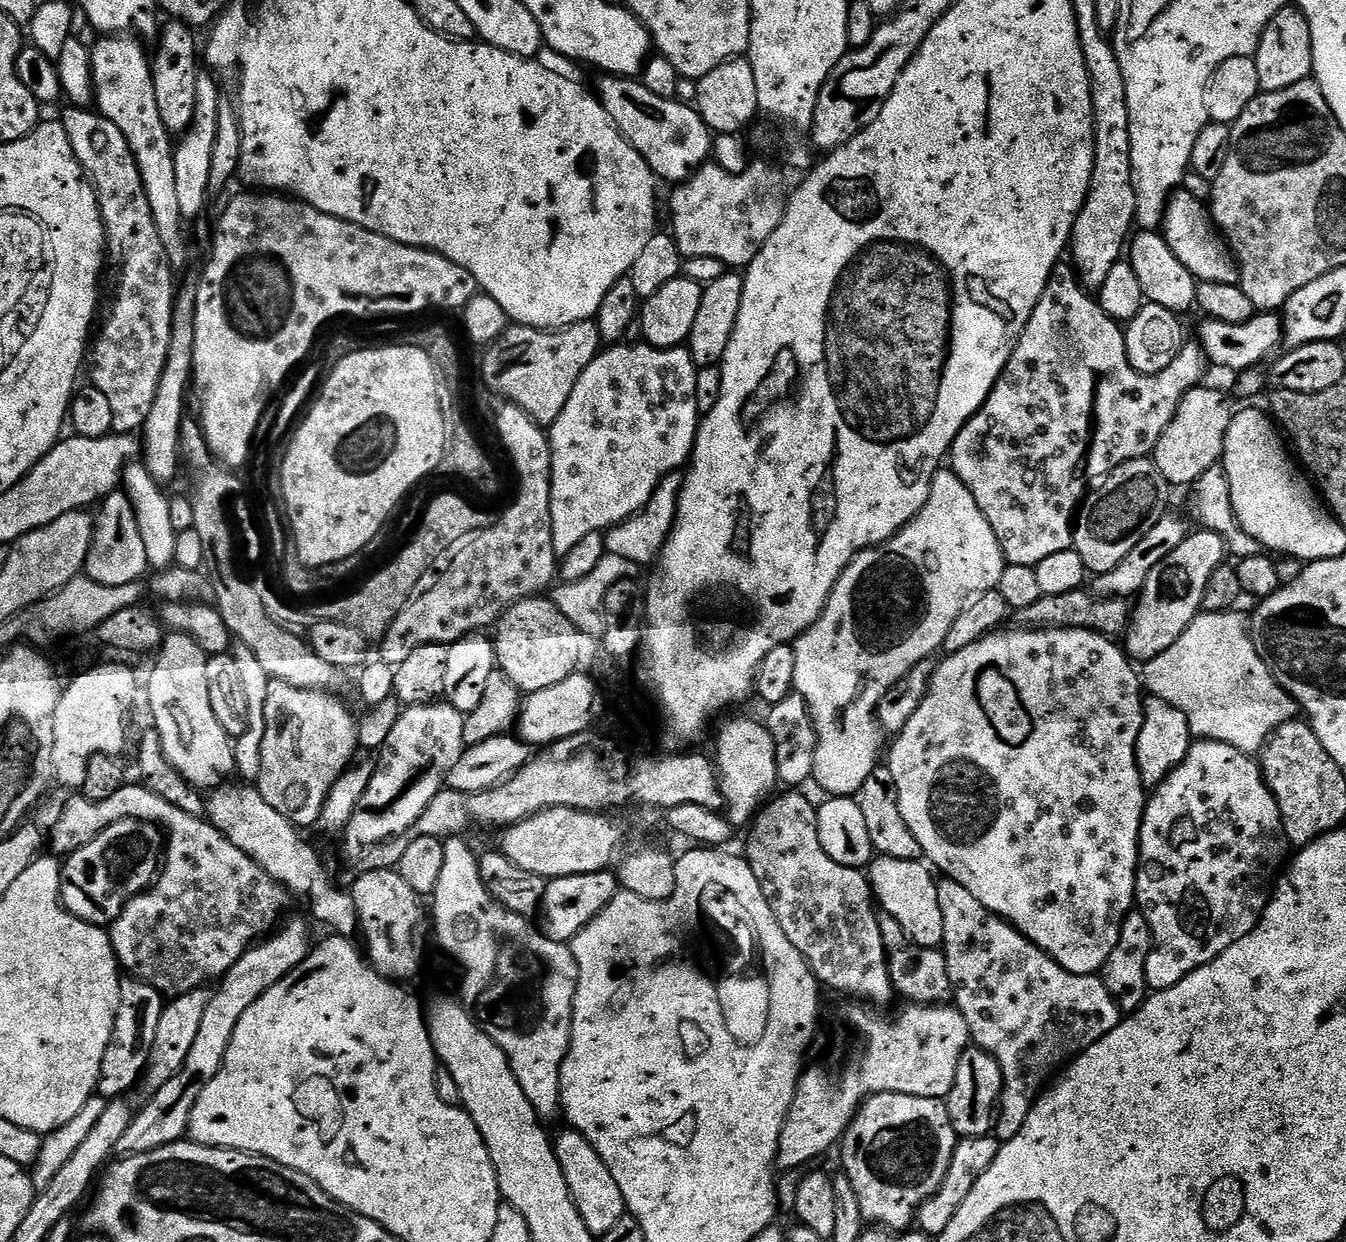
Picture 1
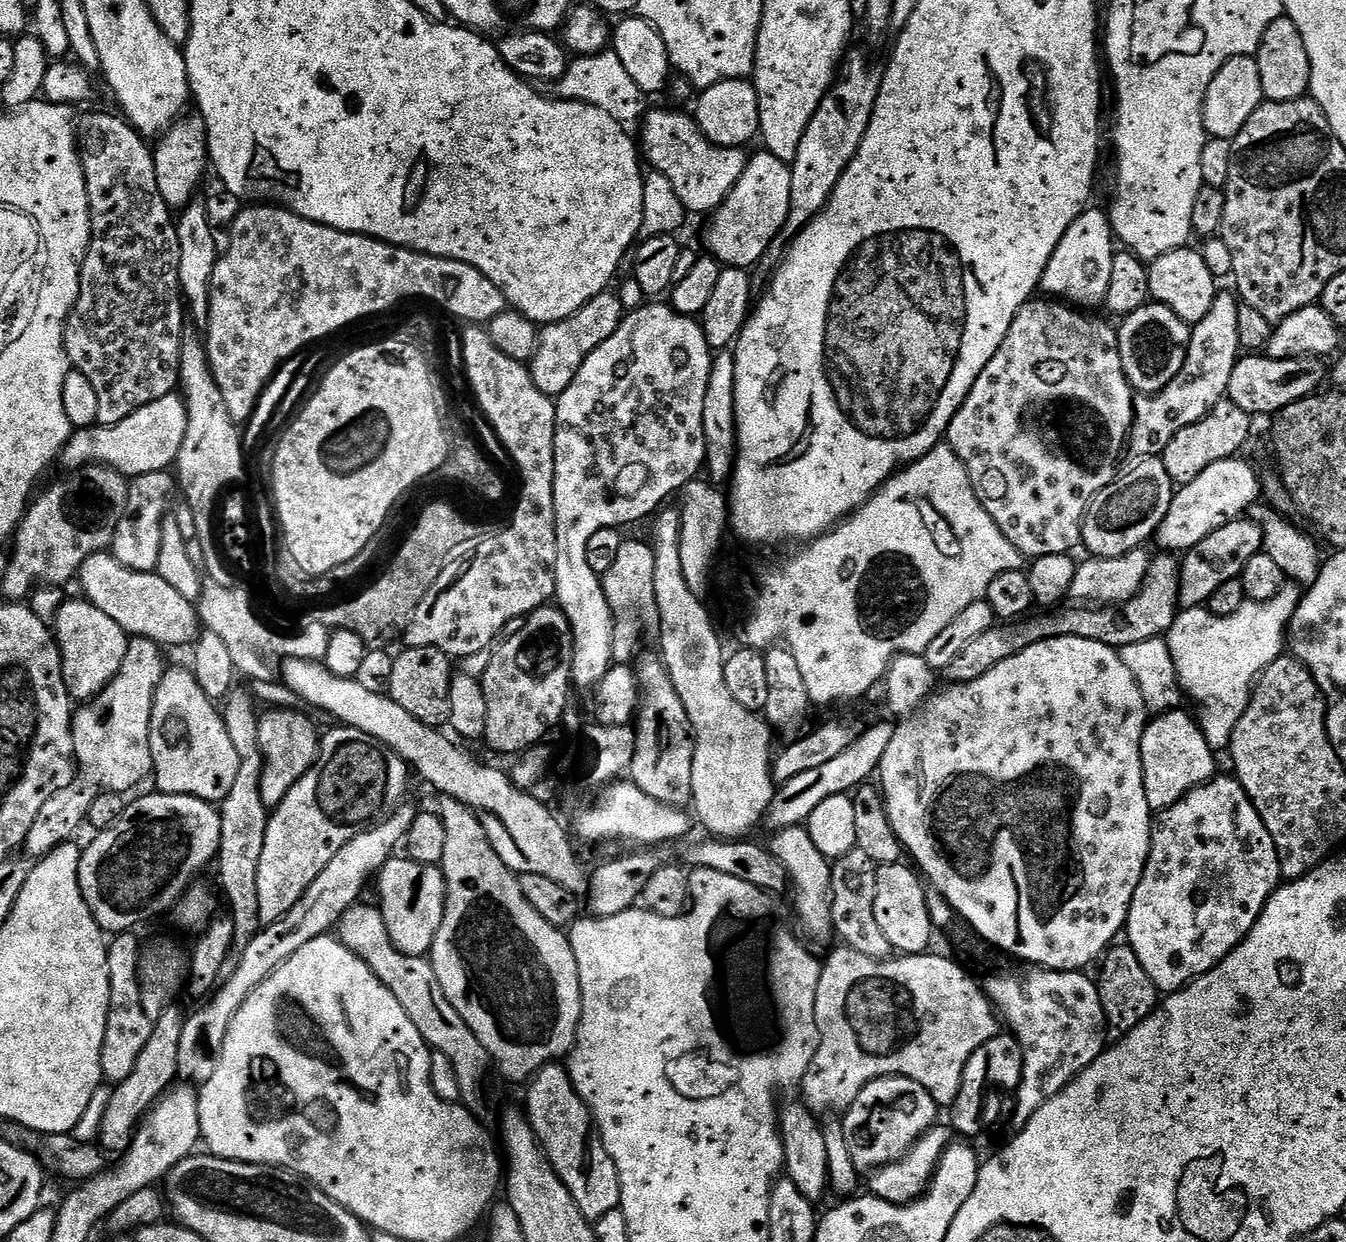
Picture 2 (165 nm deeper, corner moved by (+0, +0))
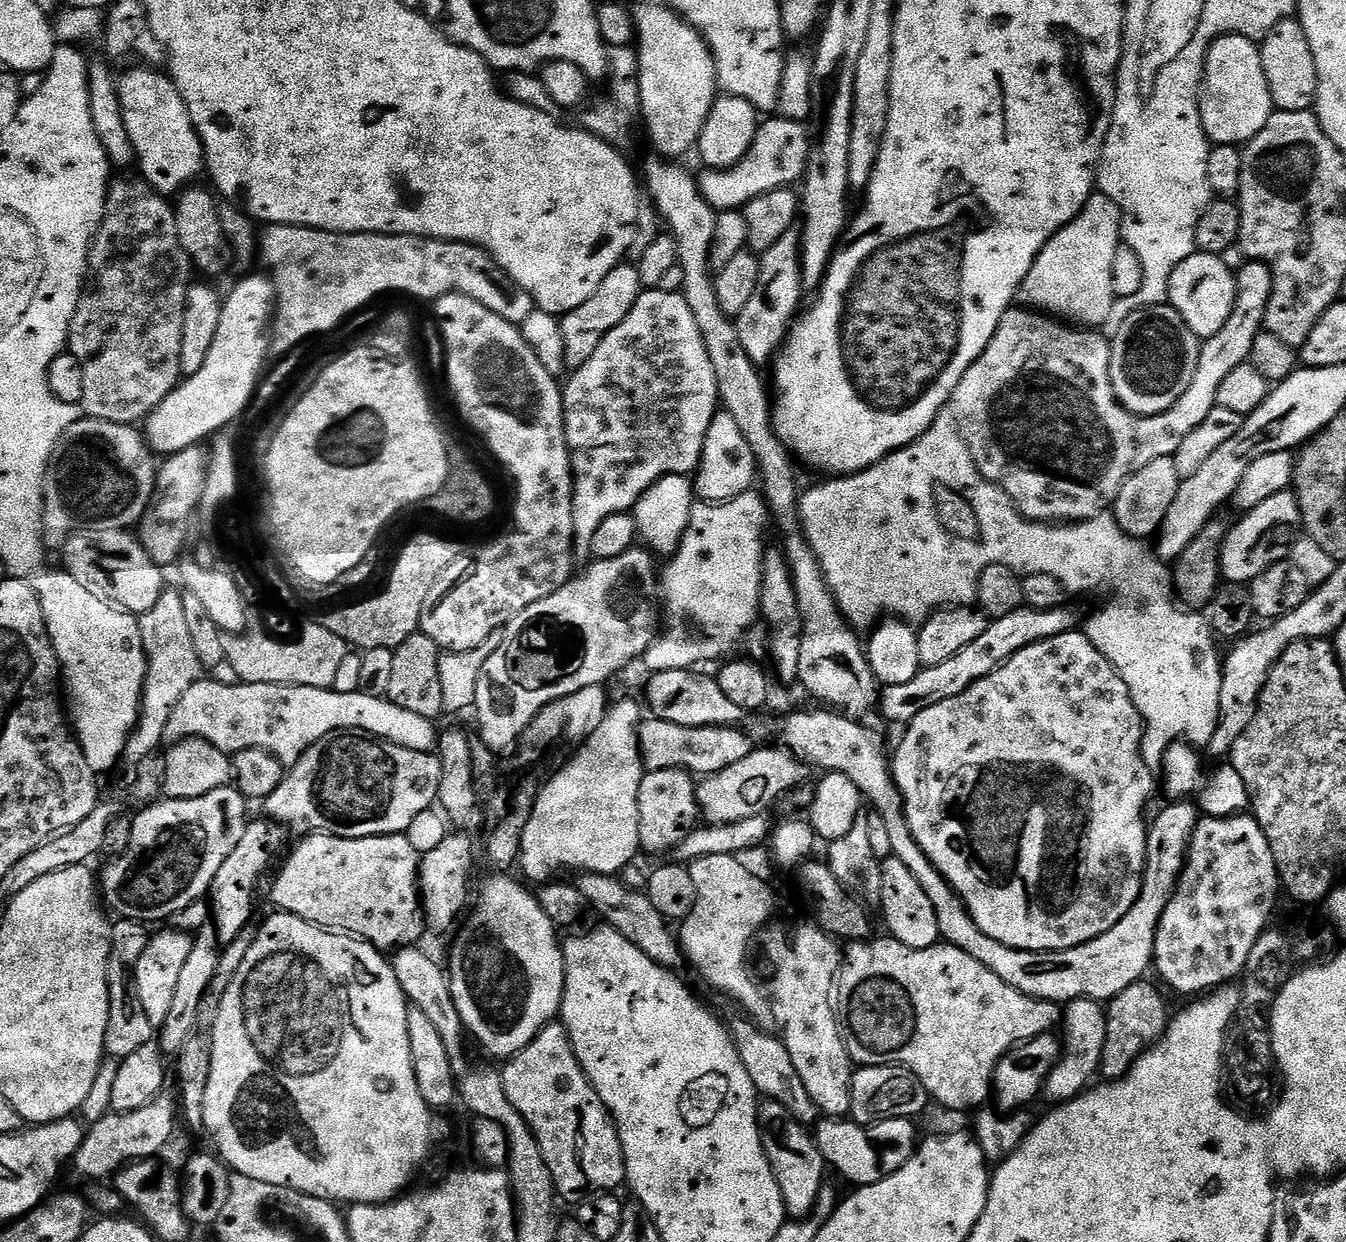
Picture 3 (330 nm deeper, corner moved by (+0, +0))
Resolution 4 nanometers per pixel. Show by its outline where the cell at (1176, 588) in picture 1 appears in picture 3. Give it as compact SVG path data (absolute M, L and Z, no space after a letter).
M1291 491L1279 492L1274 494L1274 498L1266 498L1266 502L1254 506L1239 518L1241 520L1236 525L1233 523L1224 537L1220 551L1220 574L1225 581L1247 585L1271 564L1289 559L1292 546L1301 531L1302 521L1300 507Z

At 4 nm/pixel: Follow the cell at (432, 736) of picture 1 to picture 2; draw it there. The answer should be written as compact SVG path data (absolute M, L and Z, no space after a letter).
M408 807L397 808L391 816L365 828L353 840L346 842L346 846L342 846L342 850L338 850L338 854L330 858L330 866L326 866L326 870L322 870L322 874L318 874L318 878L310 882L306 894L302 894L302 898L298 898L298 902L294 902L294 906L290 906L290 910L286 910L286 914L282 914L278 922L261 927L250 946L246 946L238 970L234 970L234 974L215 989L214 995L207 1001L209 1004L185 1019L182 1042L178 1042L178 1073L185 1081L203 1082L212 1077L220 1061L219 1049L224 1045L228 1027L232 1025L234 1014L238 1014L242 1002L246 1002L248 995L283 960L298 954L298 950L302 950L306 942L314 942L314 938L329 935L339 925L345 910L363 897L360 895L363 894L368 879L371 876L373 879L386 861L392 859L399 849L396 847L405 843L417 814L415 807Z

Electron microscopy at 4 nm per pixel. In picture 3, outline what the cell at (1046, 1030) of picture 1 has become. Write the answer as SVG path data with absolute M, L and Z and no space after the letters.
M1073 1000L1062 1012L1062 1051L1056 1069L1046 1078L1043 1099L1053 1100L1053 1105L1065 1104L1085 1091L1100 1070L1102 1046L1106 1042L1106 1008L1098 1000Z

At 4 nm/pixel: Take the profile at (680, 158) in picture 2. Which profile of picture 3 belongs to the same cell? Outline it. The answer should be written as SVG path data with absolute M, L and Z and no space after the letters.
M775 118L759 125L750 150L732 168L704 170L699 173L698 183L702 198L717 213L735 212L743 209L754 198L770 194L779 188L792 188L799 185L808 169L810 132L799 120Z

